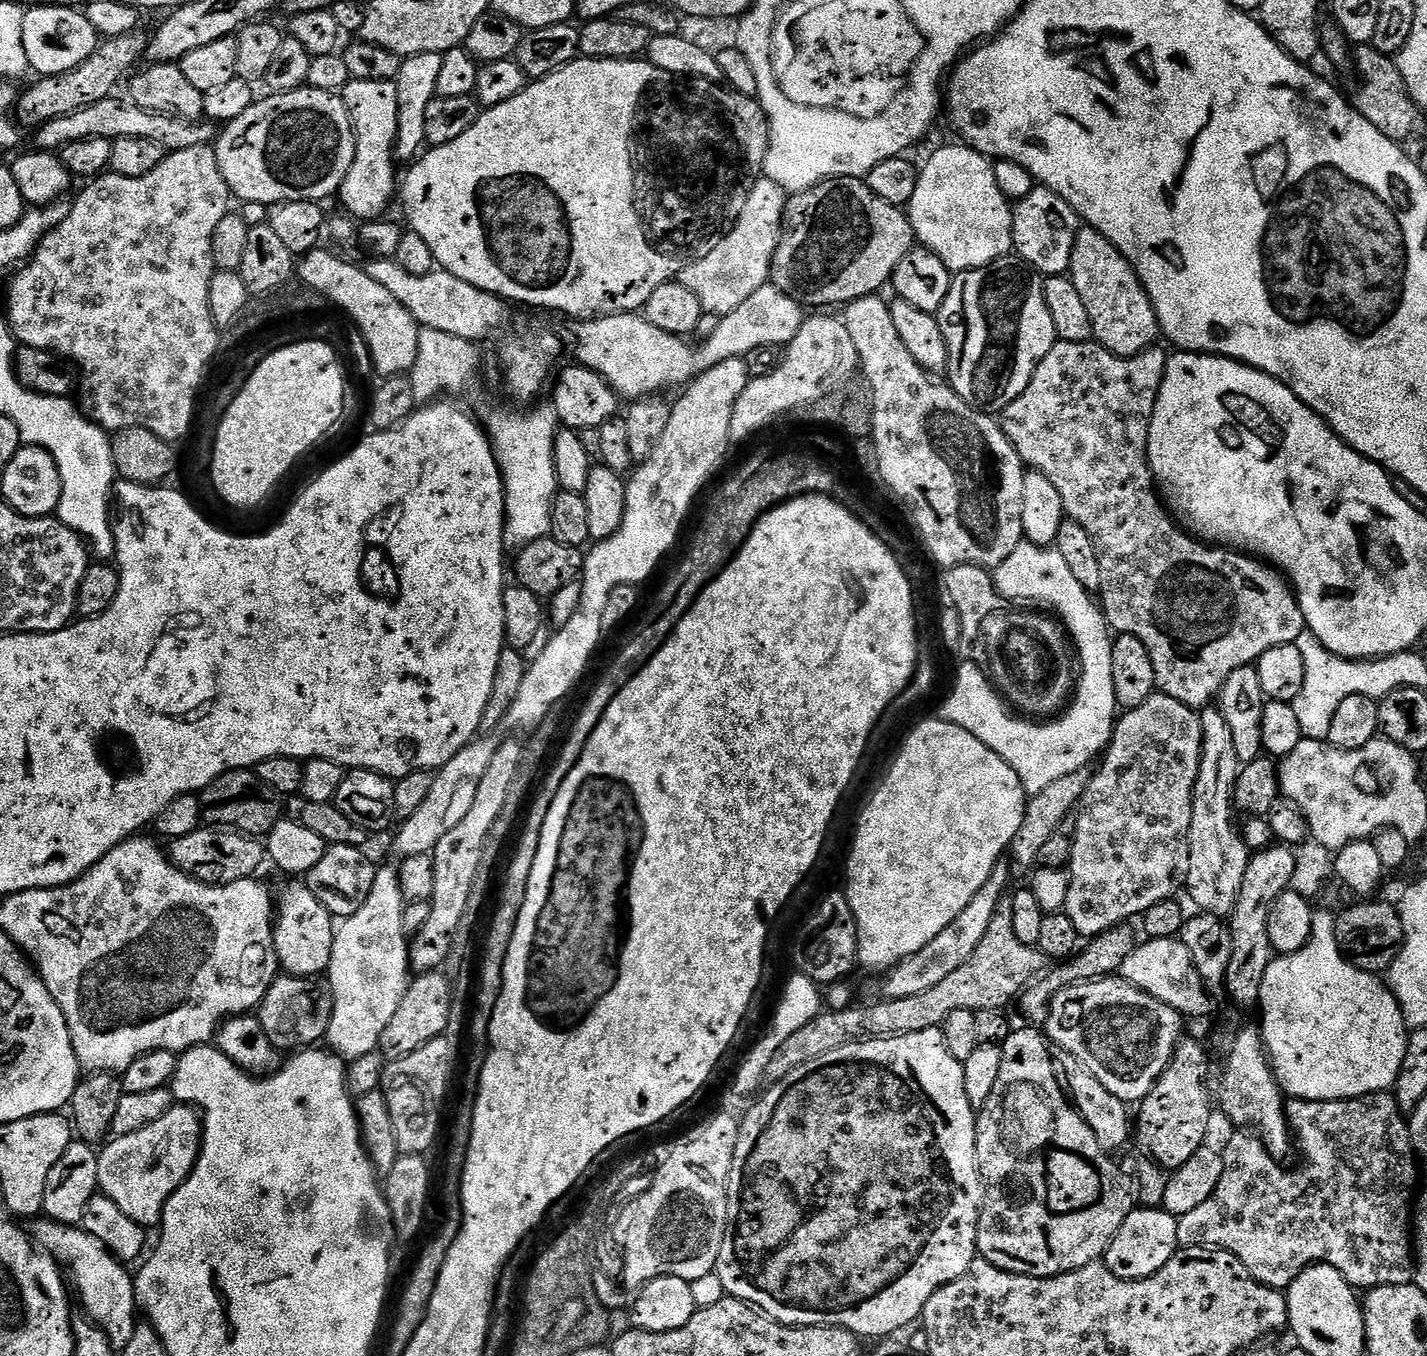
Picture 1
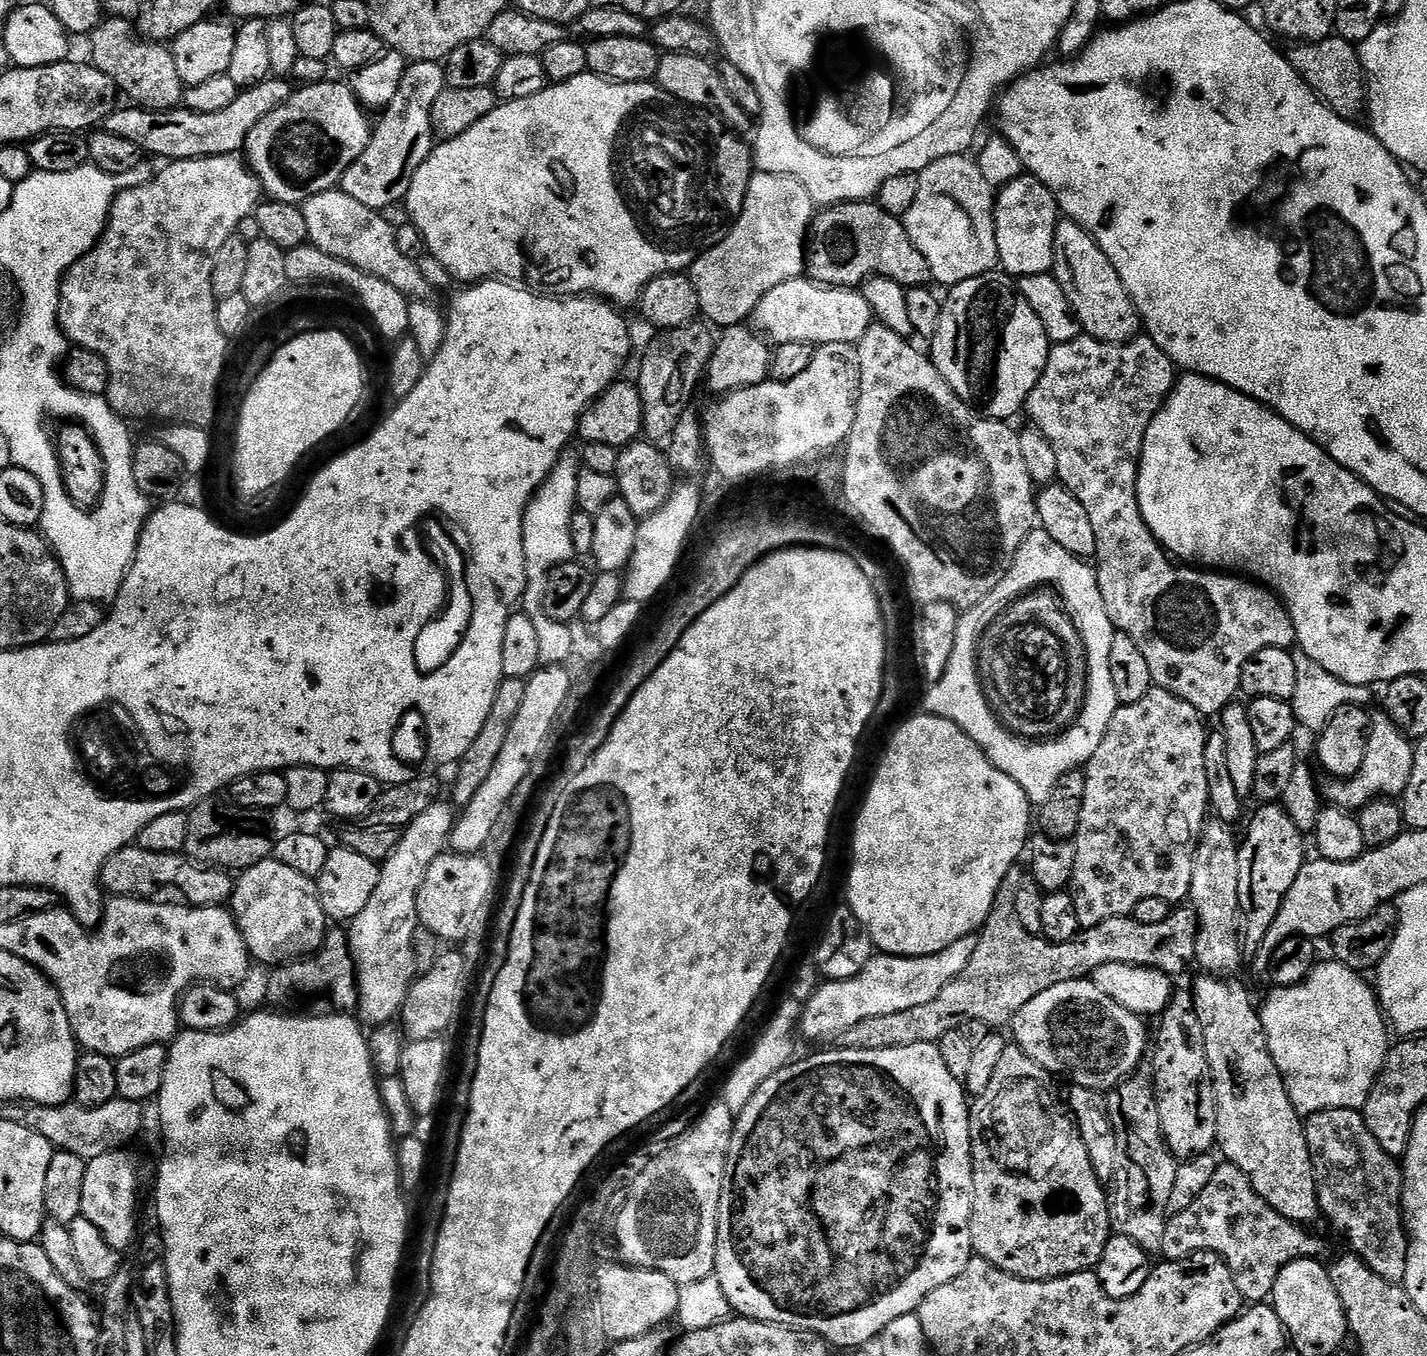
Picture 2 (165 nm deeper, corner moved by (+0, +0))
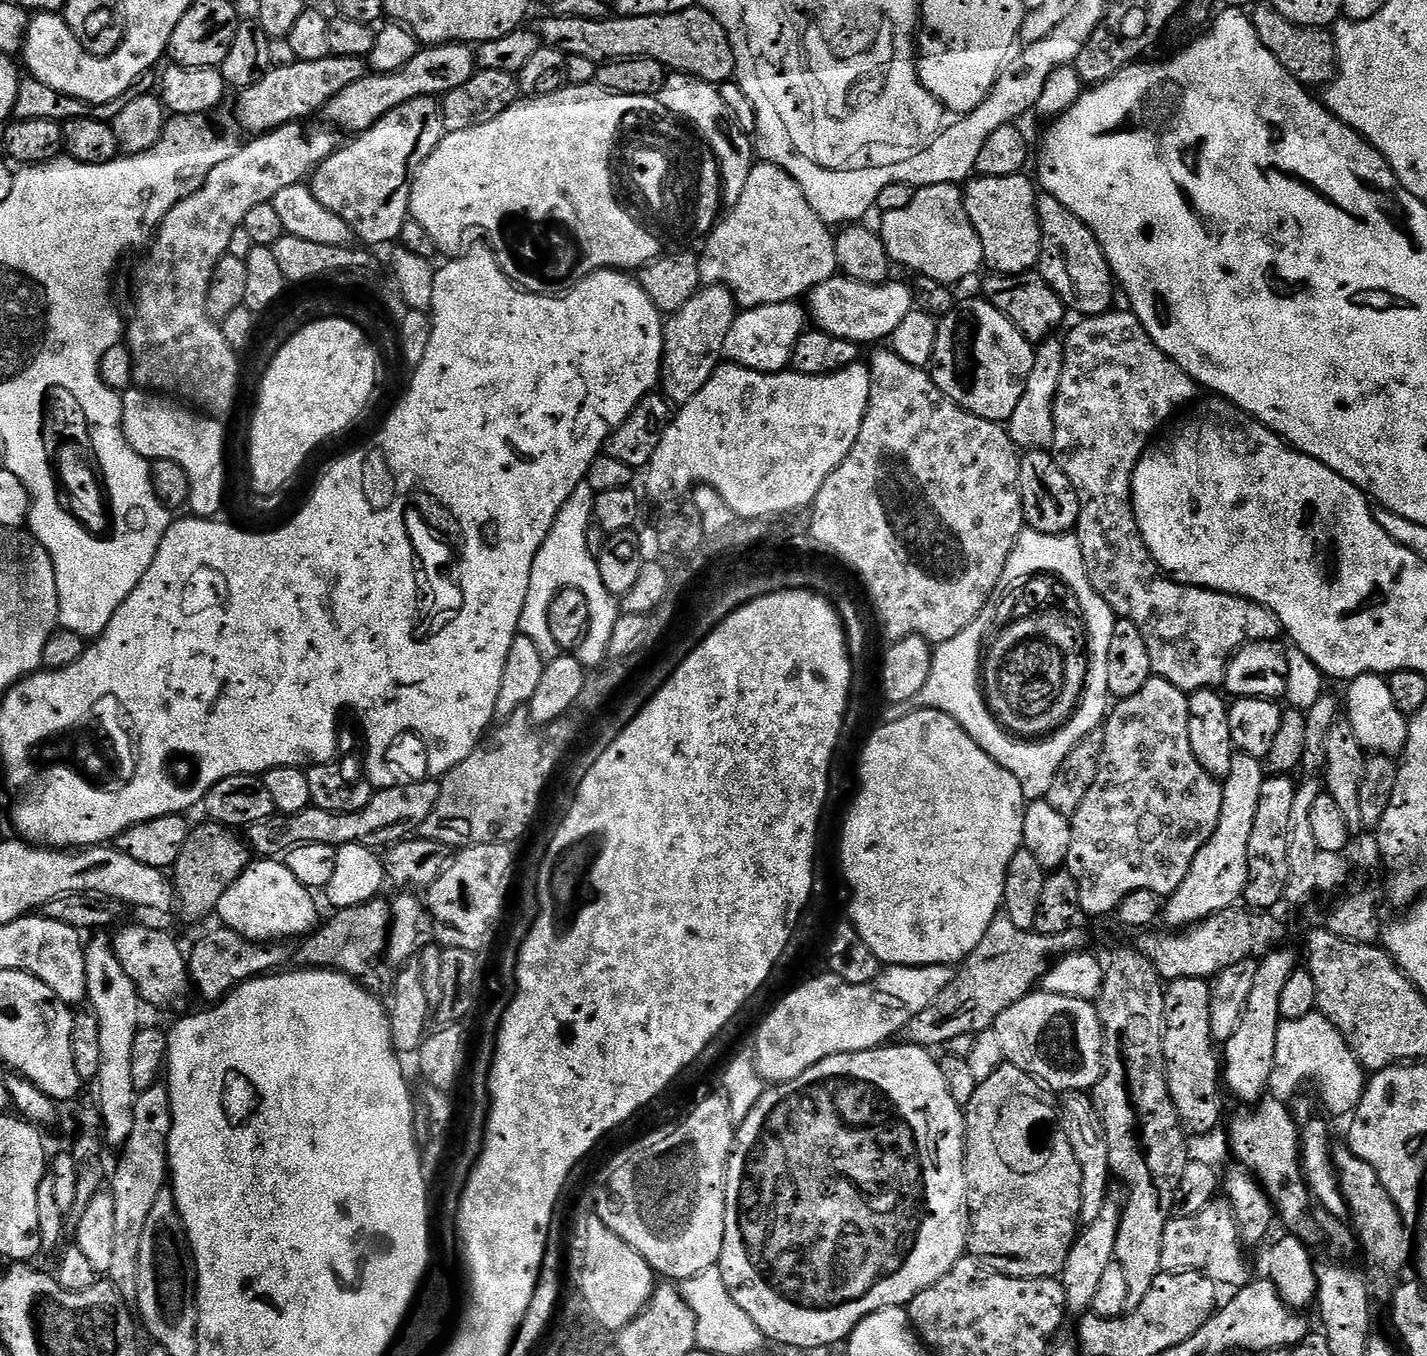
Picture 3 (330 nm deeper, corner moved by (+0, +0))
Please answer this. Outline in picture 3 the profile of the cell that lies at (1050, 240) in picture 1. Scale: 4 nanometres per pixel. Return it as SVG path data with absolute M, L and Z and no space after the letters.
M977 175L963 185L964 205L966 214L970 214L970 222L974 230L978 230L978 238L982 242L984 262L993 273L1009 276L1033 271L1040 263L1040 219L1036 202L1038 188L1035 183L1027 180L1027 175L1007 176L1006 178L990 178Z

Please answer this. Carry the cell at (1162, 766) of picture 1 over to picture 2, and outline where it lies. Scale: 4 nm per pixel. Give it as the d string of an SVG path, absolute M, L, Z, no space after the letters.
M1155 686L1138 702L1117 708L1114 718L1102 738L1102 746L1098 746L1098 750L1094 750L1094 758L1090 758L1083 769L1084 777L1086 777L1086 794L1082 798L1082 818L1078 822L1078 830L1074 837L1076 853L1074 854L1074 874L1070 885L1074 898L1074 910L1078 910L1078 922L1081 929L1098 926L1098 922L1106 922L1106 918L1131 916L1134 906L1138 906L1138 902L1143 902L1145 898L1162 898L1167 904L1173 906L1188 900L1190 882L1194 878L1196 842L1210 816L1208 783L1206 782L1208 735L1204 724L1206 724L1205 717L1201 716L1198 710L1194 710L1194 706L1190 706L1190 702L1182 702L1182 698Z

